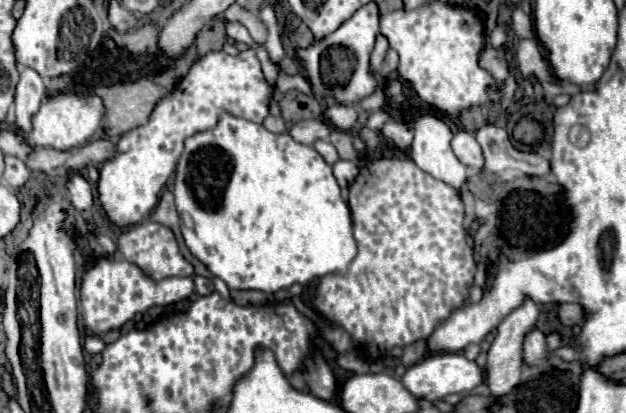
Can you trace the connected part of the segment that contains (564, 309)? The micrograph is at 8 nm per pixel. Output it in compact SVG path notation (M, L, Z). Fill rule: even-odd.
M562 304L558 306L558 320L564 326L574 326L582 322L582 308L578 304Z

